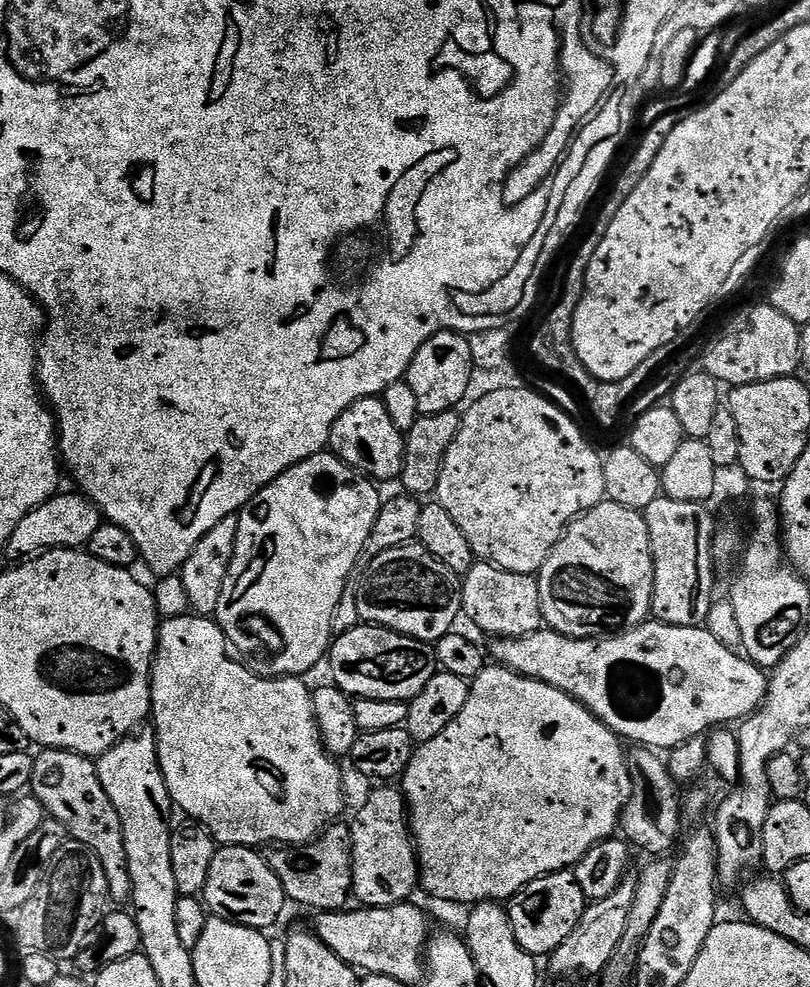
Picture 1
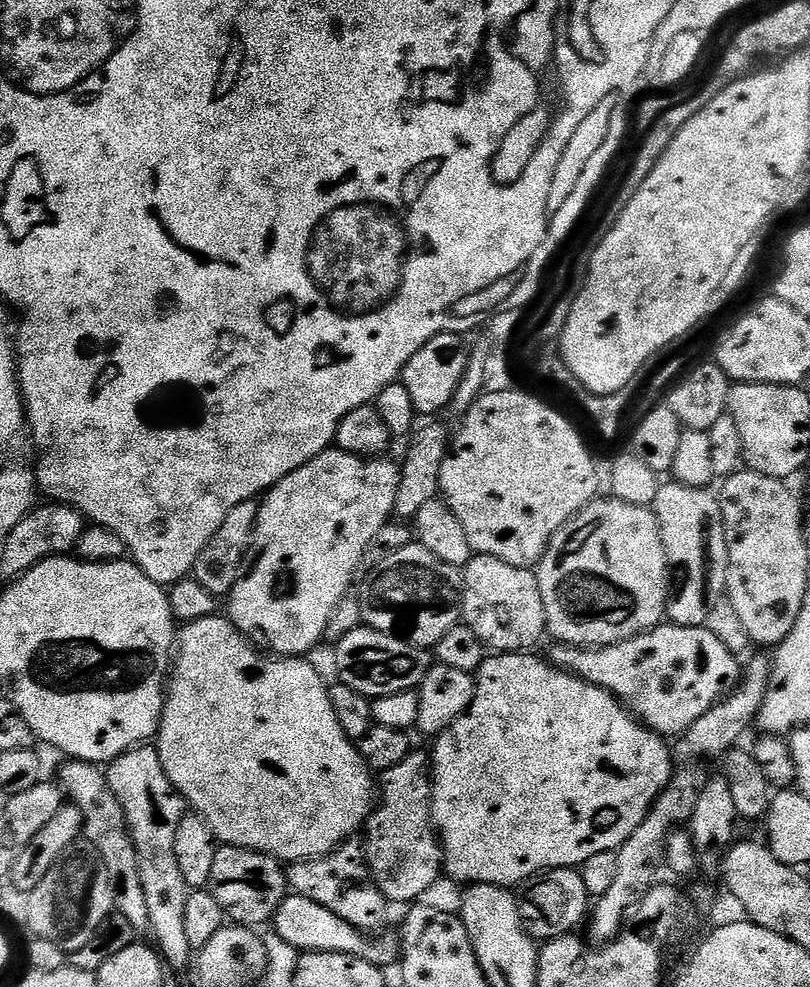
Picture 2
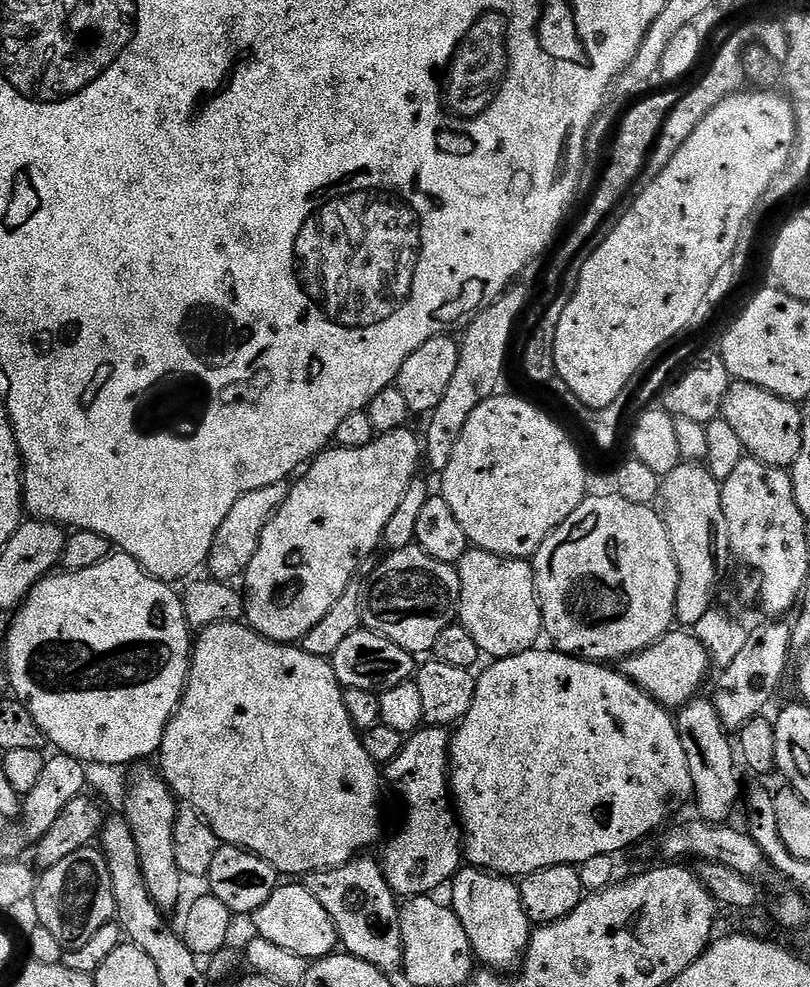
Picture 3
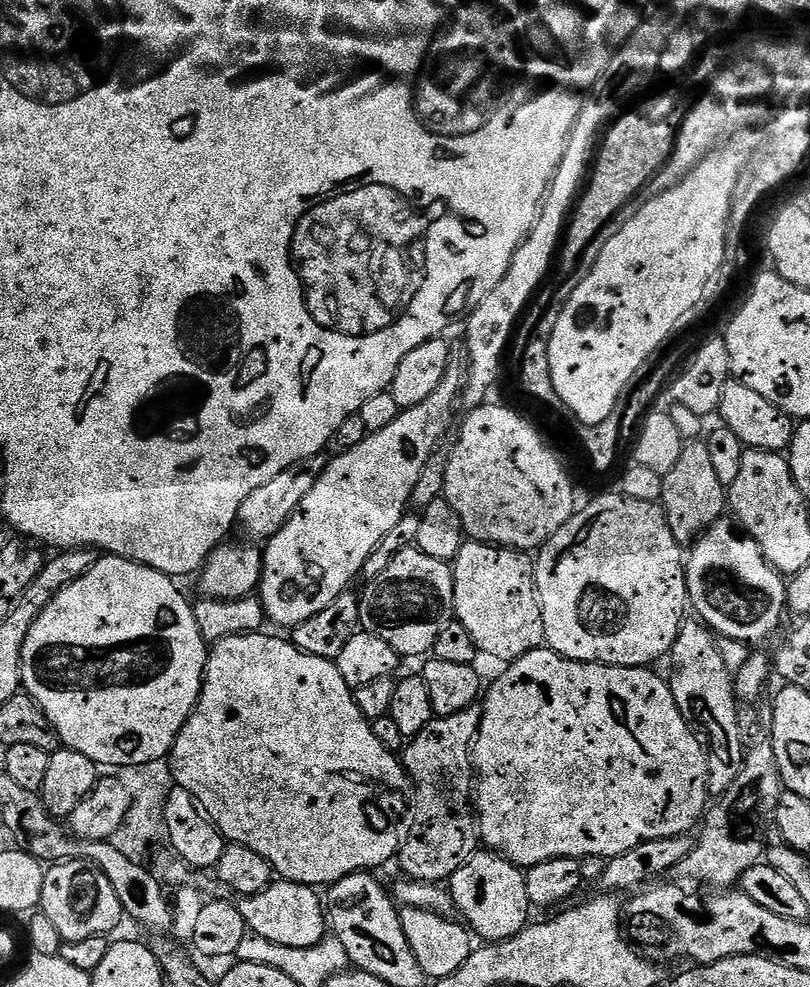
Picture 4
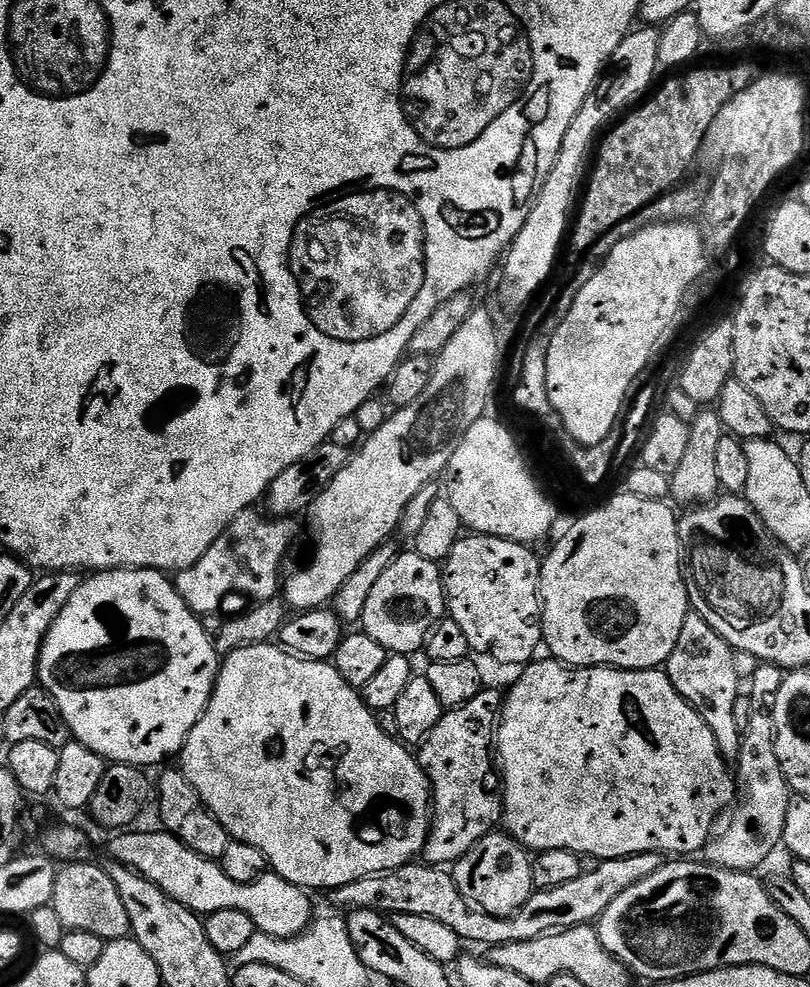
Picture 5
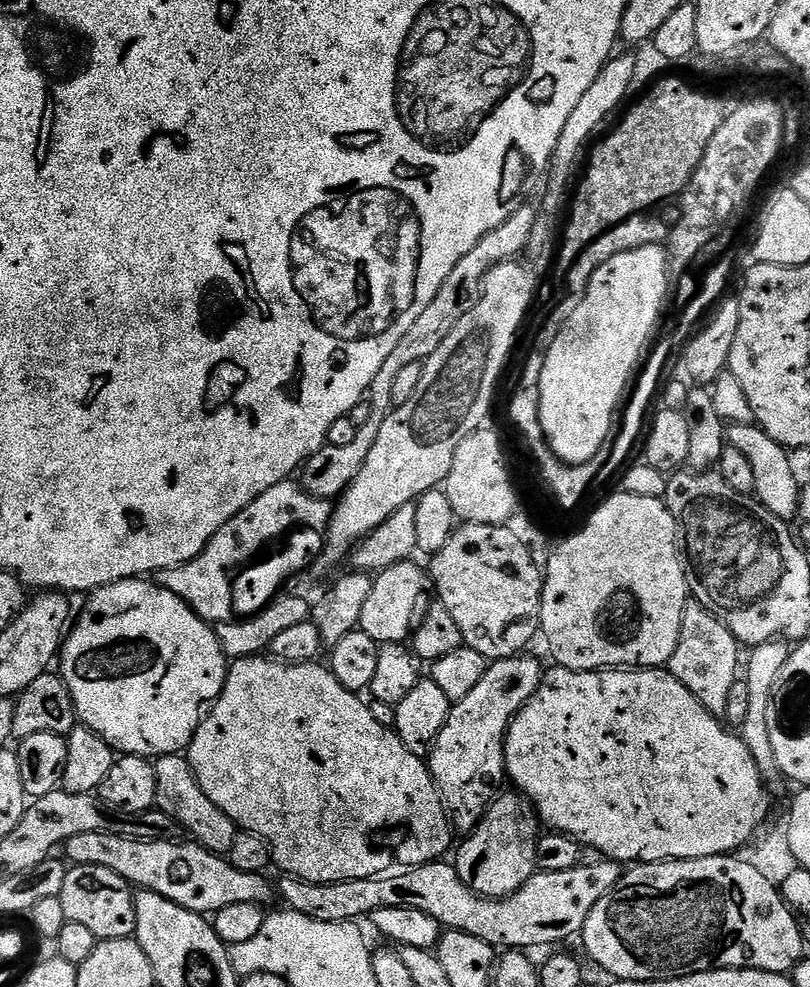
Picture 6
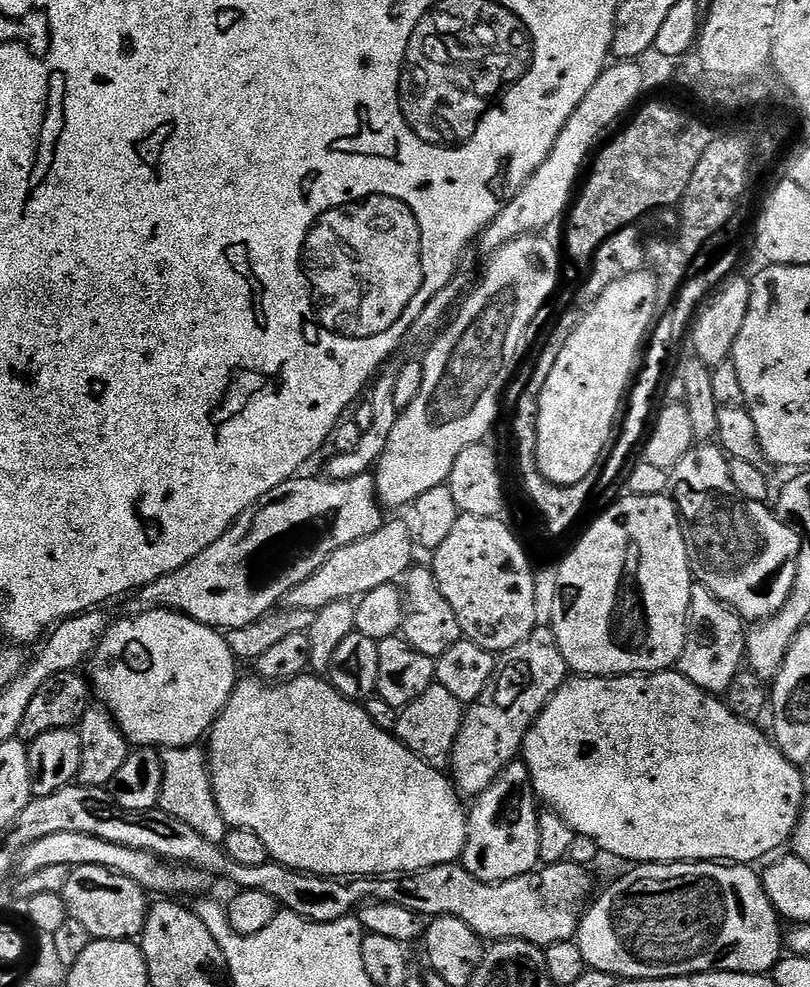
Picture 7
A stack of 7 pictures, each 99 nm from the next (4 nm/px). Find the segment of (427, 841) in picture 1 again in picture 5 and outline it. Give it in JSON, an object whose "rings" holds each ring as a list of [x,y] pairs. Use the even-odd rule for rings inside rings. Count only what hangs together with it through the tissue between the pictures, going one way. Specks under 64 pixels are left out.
{"rings":[[[545,658],[545,660],[537,659],[535,662],[529,663],[523,669],[524,672],[520,676],[520,681],[509,690],[508,696],[503,697],[502,707],[500,710],[500,719],[498,727],[494,733],[494,760],[500,763],[498,767],[498,776],[502,781],[502,828],[507,835],[511,836],[517,844],[523,844],[525,849],[531,850],[536,854],[546,852],[570,852],[577,858],[591,858],[597,862],[605,860],[617,860],[618,858],[626,858],[634,854],[642,854],[643,852],[658,852],[667,854],[667,852],[676,852],[672,854],[696,854],[696,852],[705,847],[713,839],[714,831],[712,827],[716,824],[716,815],[725,808],[725,810],[733,807],[734,801],[738,796],[738,784],[734,779],[733,773],[730,771],[729,765],[723,756],[720,755],[720,748],[716,745],[714,734],[710,730],[710,726],[706,726],[706,722],[697,714],[690,705],[682,698],[682,694],[678,694],[678,690],[674,690],[674,686],[670,682],[667,671],[647,668],[646,670],[638,670],[637,672],[628,672],[625,668],[570,668],[567,664],[560,663],[559,660]]]}

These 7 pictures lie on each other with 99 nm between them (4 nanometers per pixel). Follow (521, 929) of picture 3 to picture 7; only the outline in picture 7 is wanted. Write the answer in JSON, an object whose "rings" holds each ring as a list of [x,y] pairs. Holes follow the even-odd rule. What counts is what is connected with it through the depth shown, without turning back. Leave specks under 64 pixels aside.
{"rings":[[[513,762],[504,767],[504,773],[480,796],[475,797],[473,808],[468,812],[468,841],[464,847],[462,863],[474,878],[483,884],[501,884],[510,878],[518,878],[527,872],[537,871],[540,864],[538,854],[538,822],[540,812],[536,808],[538,793],[532,787],[532,775],[527,764]]]}

